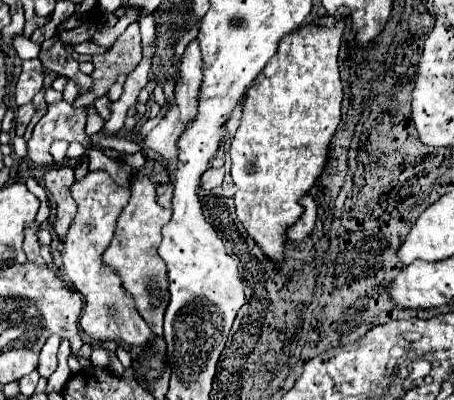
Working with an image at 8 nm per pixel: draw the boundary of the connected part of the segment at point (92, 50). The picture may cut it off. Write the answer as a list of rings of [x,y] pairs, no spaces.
[[[85,41],[80,44],[76,44],[73,47],[74,51],[79,53],[79,54],[84,54],[84,55],[98,55],[98,54],[103,54],[108,48],[101,47],[96,45],[93,41]]]

